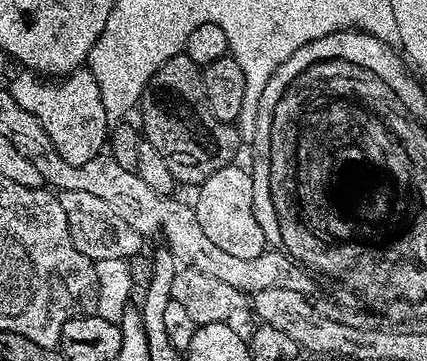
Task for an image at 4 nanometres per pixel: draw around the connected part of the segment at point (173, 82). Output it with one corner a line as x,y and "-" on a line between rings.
186,53
170,57
170,61
166,61
166,65
158,69
158,73
154,73
140,98
139,111
140,119
144,122
143,138
148,139
150,145
154,145
154,149
158,149
158,153
162,153
162,157
170,163
170,173
175,177
177,184
204,183
206,177
218,173
218,169
229,166
235,160
232,158
235,157
236,150
242,146
239,130
233,124
218,121
218,117
214,117
214,113
210,111
210,101
206,101
204,72
198,64
190,61

